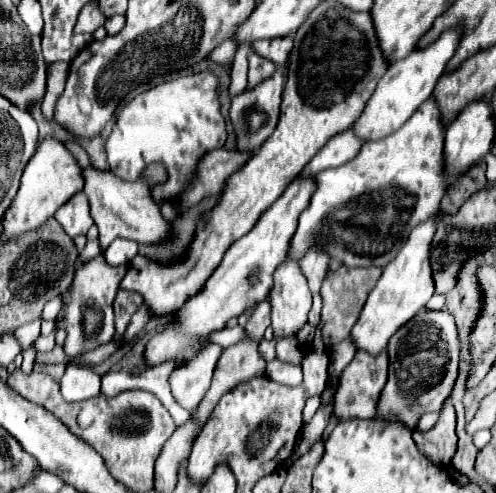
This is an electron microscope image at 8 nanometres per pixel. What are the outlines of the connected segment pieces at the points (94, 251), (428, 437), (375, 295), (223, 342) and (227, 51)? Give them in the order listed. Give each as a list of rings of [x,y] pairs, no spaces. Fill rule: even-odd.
[[[97,240],[87,242],[87,246],[79,252],[79,264],[85,264],[89,258],[95,258],[97,254],[99,254],[99,244],[97,244]]]
[[[451,400],[445,402],[445,408],[441,410],[439,422],[429,432],[413,432],[413,440],[433,464],[449,468],[451,458],[457,450],[457,434],[455,434],[455,410]]]
[[[437,216],[417,224],[417,228],[413,228],[407,242],[399,250],[399,254],[383,268],[383,274],[381,274],[377,286],[371,290],[371,294],[365,302],[361,318],[357,320],[357,324],[351,330],[351,336],[357,344],[357,348],[363,348],[369,354],[377,356],[381,350],[385,350],[385,344],[389,342],[393,332],[397,332],[397,328],[401,328],[421,308],[425,308],[425,304],[433,296],[435,286],[433,286],[433,272],[431,272],[431,264],[429,264],[429,248],[431,248],[435,230],[437,230]]]
[[[242,313],[238,317],[237,326],[233,328],[226,327],[220,331],[213,332],[209,336],[209,342],[219,344],[222,348],[227,348],[230,345],[243,340],[243,338],[246,338],[246,334],[243,328],[245,327],[245,324],[247,323],[249,317],[250,315],[244,315],[244,313]]]
[[[227,40],[223,42],[221,46],[217,46],[213,52],[211,52],[211,60],[213,62],[219,62],[219,64],[227,64],[235,58],[235,52],[237,52],[237,42],[235,40]]]

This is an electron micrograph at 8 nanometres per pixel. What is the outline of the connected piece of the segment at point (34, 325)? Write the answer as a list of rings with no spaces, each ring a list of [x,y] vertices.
[[[41,320],[29,322],[29,324],[25,324],[25,326],[21,326],[21,328],[15,330],[15,336],[21,342],[23,350],[27,350],[39,338],[39,334],[41,334]]]

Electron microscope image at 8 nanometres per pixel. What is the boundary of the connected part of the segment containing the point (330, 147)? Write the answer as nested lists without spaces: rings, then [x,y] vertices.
[[[347,130],[347,132],[341,132],[337,136],[333,136],[325,148],[321,148],[321,152],[317,152],[317,156],[305,166],[303,174],[309,176],[309,174],[317,174],[321,170],[327,170],[327,168],[337,168],[349,160],[353,160],[353,156],[357,156],[357,152],[361,150],[365,142],[355,136],[355,132]]]

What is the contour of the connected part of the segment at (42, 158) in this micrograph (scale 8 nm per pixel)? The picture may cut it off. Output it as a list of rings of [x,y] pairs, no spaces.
[[[39,142],[37,152],[27,162],[21,178],[21,186],[17,198],[9,206],[9,212],[3,218],[3,234],[1,242],[9,240],[11,236],[19,236],[29,230],[37,230],[51,218],[73,194],[83,190],[83,168],[73,158],[73,154],[61,142]]]

